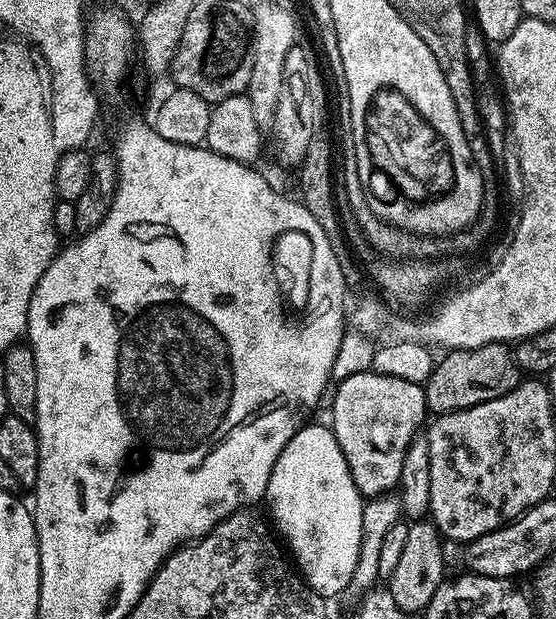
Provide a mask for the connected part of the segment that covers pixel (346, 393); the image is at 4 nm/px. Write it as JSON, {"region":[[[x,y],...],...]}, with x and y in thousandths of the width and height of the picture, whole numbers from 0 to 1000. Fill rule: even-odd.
{"region":[[[664,598],[635,603],[635,609],[621,609],[621,616],[613,616],[601,627],[601,633],[603,640],[592,654],[592,688],[606,706],[606,719],[613,719],[613,732],[621,732],[628,764],[635,764],[635,780],[656,803],[709,795],[718,785],[721,745],[728,745],[736,719],[755,701],[763,688],[761,675],[770,675],[772,670],[766,630],[743,616],[721,616],[721,609],[692,609],[685,603]]]}

